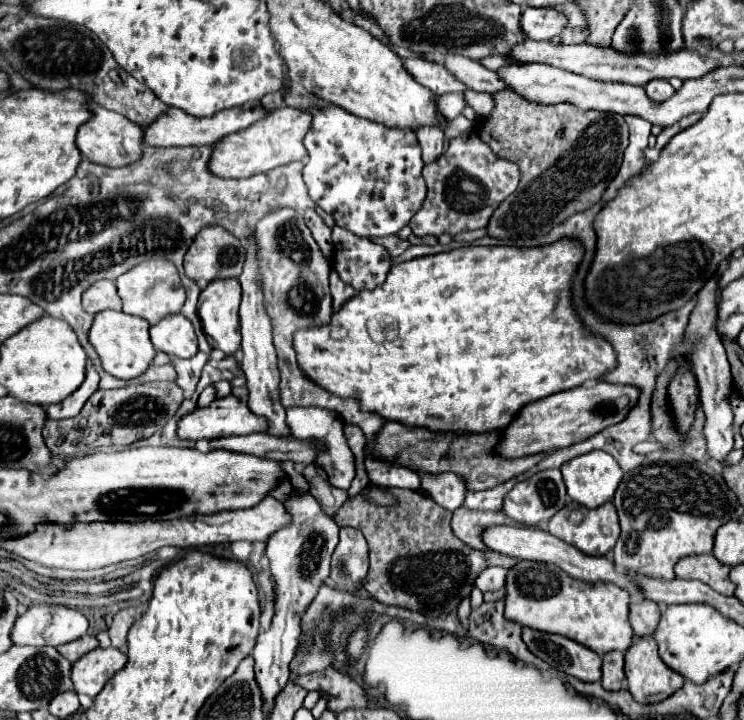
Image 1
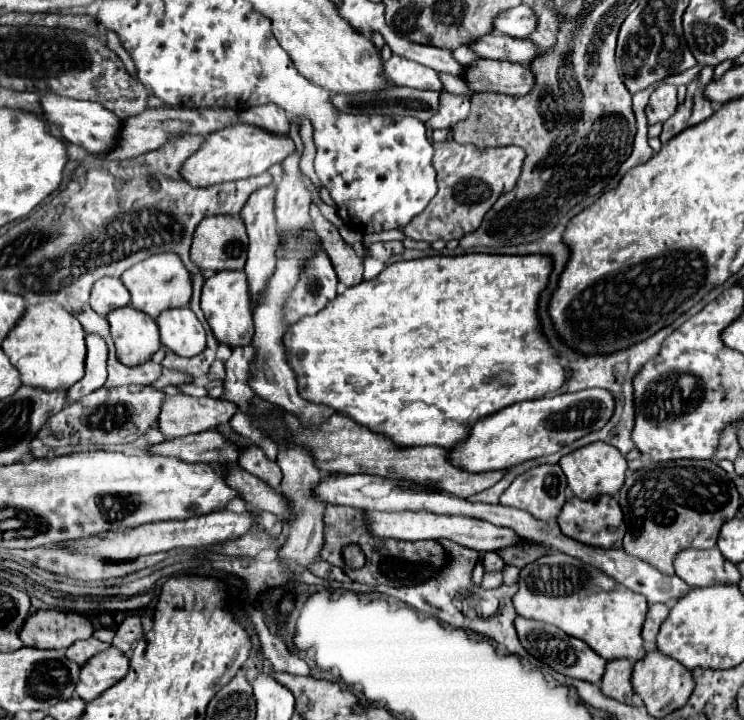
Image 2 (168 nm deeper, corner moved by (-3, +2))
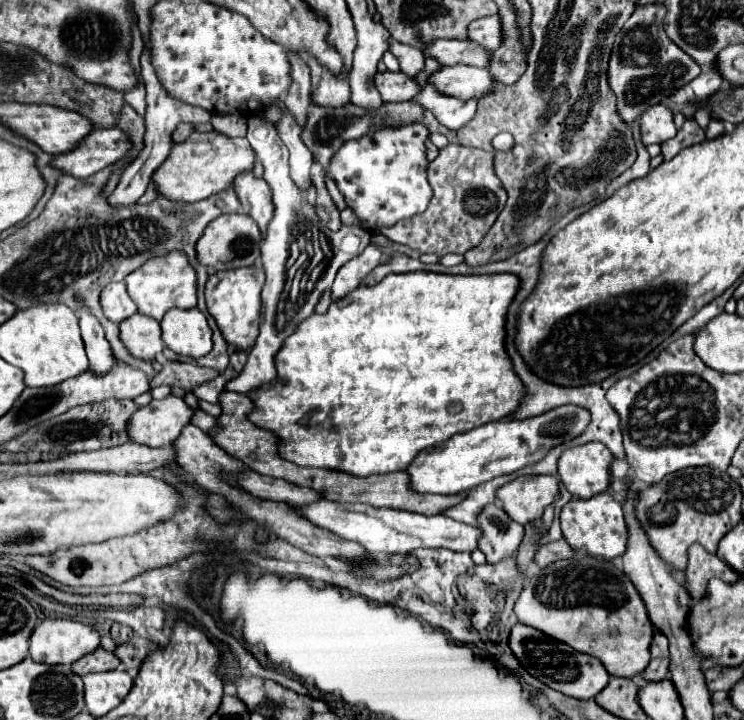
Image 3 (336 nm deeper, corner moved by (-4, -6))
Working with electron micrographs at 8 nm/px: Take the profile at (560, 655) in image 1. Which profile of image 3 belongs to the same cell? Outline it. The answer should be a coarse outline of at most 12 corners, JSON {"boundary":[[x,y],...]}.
{"boundary":[[515,624],[509,646],[545,686],[589,700],[609,680],[597,658]]}

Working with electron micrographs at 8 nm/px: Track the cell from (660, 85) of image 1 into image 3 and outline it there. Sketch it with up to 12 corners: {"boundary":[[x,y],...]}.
{"boundary":[[663,104],[639,118],[645,146],[677,134],[673,112]]}

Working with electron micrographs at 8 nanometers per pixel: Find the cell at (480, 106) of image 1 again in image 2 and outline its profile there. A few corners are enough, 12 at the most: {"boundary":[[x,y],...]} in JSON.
{"boundary":[[440,74],[444,90],[474,96],[462,78]]}

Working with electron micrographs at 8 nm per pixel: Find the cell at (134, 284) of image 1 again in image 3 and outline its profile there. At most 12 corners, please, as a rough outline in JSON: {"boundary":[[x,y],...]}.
{"boundary":[[187,254],[155,256],[125,278],[139,312],[197,306]]}

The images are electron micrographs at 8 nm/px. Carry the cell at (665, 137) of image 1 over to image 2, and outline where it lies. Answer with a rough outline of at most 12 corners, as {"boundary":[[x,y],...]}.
{"boundary":[[704,66],[688,84],[686,100],[664,122],[660,142],[714,112],[702,96],[714,68]]}

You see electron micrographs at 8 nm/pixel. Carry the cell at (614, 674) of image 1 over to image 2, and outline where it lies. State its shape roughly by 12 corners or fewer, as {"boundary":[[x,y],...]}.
{"boundary":[[608,660],[600,690],[618,700],[632,700],[632,660]]}

